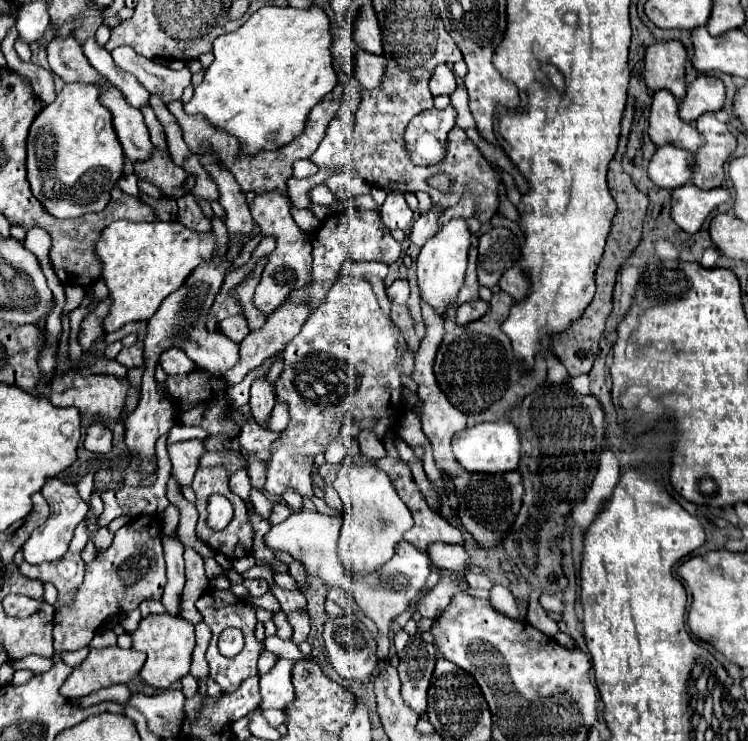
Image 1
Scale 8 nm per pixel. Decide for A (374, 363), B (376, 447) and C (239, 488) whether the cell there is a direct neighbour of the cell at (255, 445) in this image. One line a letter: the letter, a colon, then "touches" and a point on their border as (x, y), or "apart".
A: touches (268, 446)
B: apart
C: apart

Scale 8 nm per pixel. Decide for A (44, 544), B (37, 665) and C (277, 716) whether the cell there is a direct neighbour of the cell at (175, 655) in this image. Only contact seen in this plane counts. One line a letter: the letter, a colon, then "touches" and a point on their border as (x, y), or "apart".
A: apart
B: apart
C: apart

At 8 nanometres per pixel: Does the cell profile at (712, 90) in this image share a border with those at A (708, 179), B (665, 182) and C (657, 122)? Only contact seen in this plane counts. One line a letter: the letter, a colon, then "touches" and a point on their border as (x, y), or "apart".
A: touches (702, 114)
B: apart
C: touches (682, 118)

